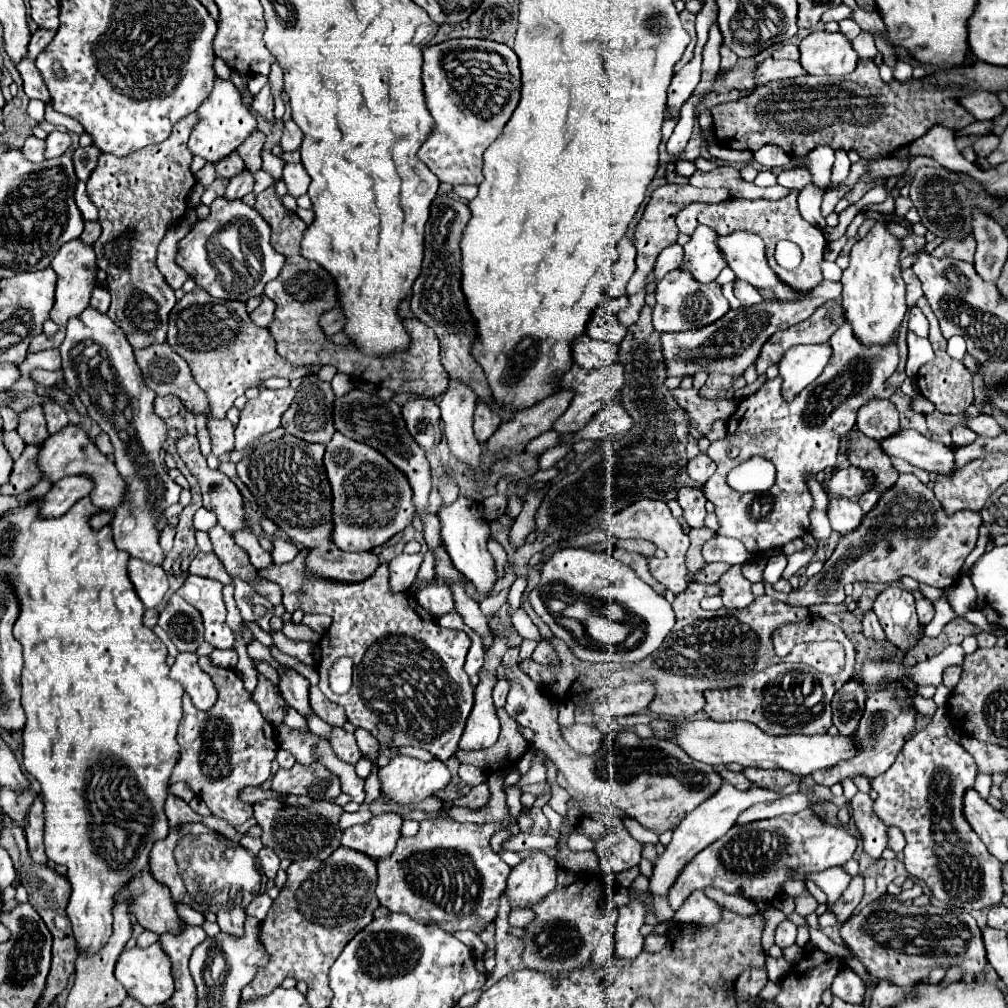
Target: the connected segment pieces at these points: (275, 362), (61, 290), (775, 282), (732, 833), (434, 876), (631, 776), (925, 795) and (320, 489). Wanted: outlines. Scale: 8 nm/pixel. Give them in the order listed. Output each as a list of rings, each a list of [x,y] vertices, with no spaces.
[[[194,288],[170,312],[166,342],[186,360],[194,382],[206,392],[212,406],[212,418],[224,418],[234,400],[248,388],[258,386],[258,380],[272,376],[294,380],[318,370],[316,366],[290,366],[290,362],[276,352],[272,334],[250,320],[242,302],[218,302],[202,288]]]
[[[72,240],[72,242],[64,244],[58,250],[58,254],[54,256],[54,260],[50,262],[50,268],[58,276],[58,280],[56,280],[56,296],[54,296],[54,312],[52,312],[52,320],[58,324],[58,332],[54,336],[40,334],[40,336],[32,338],[28,352],[40,352],[40,350],[58,348],[62,344],[62,340],[64,340],[66,322],[70,318],[78,318],[78,314],[82,314],[82,310],[86,310],[90,306],[90,290],[96,286],[96,254],[94,254],[92,246],[86,246],[80,240]]]
[[[736,230],[728,236],[718,236],[718,250],[722,248],[722,258],[734,270],[736,278],[750,282],[758,290],[772,290],[778,300],[798,300],[808,294],[798,294],[778,280],[778,276],[768,266],[764,254],[764,242],[758,234],[748,230]]]
[[[810,810],[782,814],[776,818],[750,822],[746,826],[734,826],[682,868],[682,874],[676,878],[668,900],[672,910],[678,910],[694,890],[704,890],[706,886],[714,886],[726,894],[738,894],[744,898],[774,900],[782,894],[782,882],[790,880],[790,870],[810,874],[822,872],[830,866],[842,866],[852,858],[856,846],[858,840],[848,832],[846,826],[822,822],[822,818],[814,818]]]
[[[518,782],[512,784],[506,790],[506,806],[508,806],[508,818],[502,822],[490,822],[490,824],[462,824],[446,816],[428,818],[420,822],[420,832],[412,838],[400,838],[396,844],[394,854],[388,860],[378,862],[378,886],[376,896],[382,906],[386,906],[390,912],[402,912],[410,914],[412,918],[428,924],[436,924],[446,932],[460,932],[460,930],[472,930],[482,932],[490,922],[498,916],[498,898],[506,888],[506,878],[510,874],[510,866],[490,848],[490,838],[494,832],[508,830],[510,824],[518,820],[518,814],[522,810],[520,804],[520,786]]]
[[[518,664],[506,670],[506,678],[510,682],[510,692],[504,710],[508,716],[514,716],[518,724],[534,730],[532,746],[542,750],[558,766],[568,784],[580,796],[592,796],[604,806],[616,806],[648,830],[662,834],[666,830],[674,830],[690,810],[708,800],[722,786],[722,778],[714,772],[714,768],[700,762],[686,764],[684,752],[670,740],[644,740],[624,728],[612,728],[604,736],[604,746],[598,754],[578,754],[576,750],[570,750],[560,736],[556,722],[558,704],[544,696],[538,690],[538,684],[530,680]]]
[[[938,708],[932,716],[932,722],[922,732],[906,740],[904,748],[896,756],[896,762],[884,774],[872,778],[872,790],[876,790],[878,794],[878,798],[874,800],[874,812],[888,826],[898,826],[904,832],[906,870],[914,878],[922,880],[940,902],[964,910],[984,910],[998,904],[1004,896],[1002,864],[986,850],[984,842],[974,834],[974,830],[970,830],[966,816],[962,816],[962,794],[974,788],[978,768],[974,758],[946,734],[948,726],[948,710]]]
[[[284,434],[276,442],[258,446],[250,456],[238,462],[236,470],[256,498],[258,510],[274,524],[280,524],[292,542],[310,546],[306,570],[318,574],[318,578],[334,578],[336,582],[362,582],[376,572],[378,556],[374,552],[344,552],[332,544],[332,492],[322,456],[322,444],[302,442],[300,438]]]

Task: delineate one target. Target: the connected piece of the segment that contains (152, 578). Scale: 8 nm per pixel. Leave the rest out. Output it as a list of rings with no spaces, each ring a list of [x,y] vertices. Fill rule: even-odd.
[[[138,558],[128,560],[128,576],[136,588],[138,598],[146,608],[156,608],[168,592],[168,578],[162,566],[142,562]]]

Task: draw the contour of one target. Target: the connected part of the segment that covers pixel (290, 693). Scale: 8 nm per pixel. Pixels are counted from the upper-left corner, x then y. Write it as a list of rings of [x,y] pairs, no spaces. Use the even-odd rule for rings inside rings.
[[[286,668],[286,674],[280,676],[280,692],[282,692],[286,704],[292,706],[294,710],[298,710],[304,718],[306,718],[306,714],[312,714],[308,690],[310,690],[308,680],[304,676],[300,676],[296,670]]]

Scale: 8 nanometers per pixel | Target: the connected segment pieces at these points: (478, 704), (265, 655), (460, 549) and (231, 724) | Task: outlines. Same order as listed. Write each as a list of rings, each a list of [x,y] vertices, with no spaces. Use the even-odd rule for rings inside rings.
[[[486,670],[480,672],[480,684],[476,686],[476,700],[472,714],[466,722],[464,734],[458,742],[458,750],[474,752],[482,748],[490,748],[498,734],[500,734],[500,722],[496,716],[496,710],[492,706],[492,688],[496,684],[496,678],[486,674]]]
[[[255,640],[252,644],[248,645],[246,649],[251,658],[268,662],[278,672],[282,670],[281,664],[273,656],[271,656],[269,648],[264,646],[258,640]]]
[[[458,494],[458,500],[454,504],[438,510],[438,516],[442,522],[442,540],[452,558],[452,564],[476,586],[480,596],[488,596],[494,590],[498,572],[494,566],[494,558],[486,550],[486,540],[490,538],[490,526],[480,518],[476,502],[464,494]]]
[[[208,660],[208,676],[214,678],[214,686],[218,690],[218,702],[212,710],[200,712],[192,706],[190,698],[184,696],[184,716],[178,728],[178,744],[180,744],[180,760],[174,766],[170,782],[186,782],[192,792],[200,800],[208,804],[214,816],[230,822],[232,826],[242,826],[252,816],[252,804],[246,804],[240,800],[240,792],[246,786],[260,786],[270,778],[272,772],[272,760],[276,758],[276,740],[274,740],[274,728],[262,718],[258,706],[252,702],[250,692],[246,692],[240,676],[230,668],[216,668]]]

